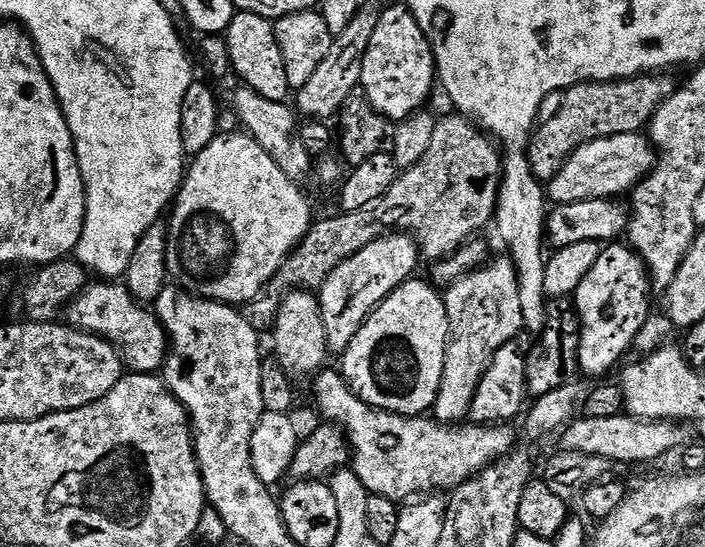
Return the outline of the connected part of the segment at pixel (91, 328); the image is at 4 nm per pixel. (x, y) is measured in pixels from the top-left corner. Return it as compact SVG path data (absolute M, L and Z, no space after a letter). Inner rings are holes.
M92 282L72 299L66 309L67 323L81 332L101 336L116 347L120 363L132 374L156 374L168 358L168 334L160 325L155 311L128 293L123 282ZM100 283L100 284L96 284Z

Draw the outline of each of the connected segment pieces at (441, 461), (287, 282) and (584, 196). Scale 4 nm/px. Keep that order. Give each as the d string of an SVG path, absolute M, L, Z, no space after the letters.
M324 366L315 373L312 380L316 380L312 384L312 396L316 399L317 410L324 415L323 419L339 426L347 437L351 451L350 467L370 494L382 495L395 502L404 502L417 494L431 493L428 492L431 488L453 490L487 468L489 464L507 457L513 451L512 443L516 440L516 432L507 423L441 422L435 418L424 420L428 418L400 416L397 412L387 412L362 402L362 398L353 394L343 375L330 367Z
M441 115L437 119L426 154L409 163L409 168L397 175L382 198L374 198L374 202L358 210L341 211L340 216L332 216L329 220L317 219L309 227L308 233L284 259L284 264L264 285L259 298L243 305L243 318L252 328L271 329L280 302L288 292L321 289L327 276L340 263L358 254L358 250L367 246L377 234L411 230L415 239L423 242L435 232L449 232L453 245L460 246L469 241L474 232L493 223L502 179L501 149L497 141L477 128L469 117L451 115Z
M638 132L591 140L574 150L556 171L556 176L547 181L547 199L559 206L583 200L620 198L623 192L624 195L629 193L652 171L655 157L649 137Z

